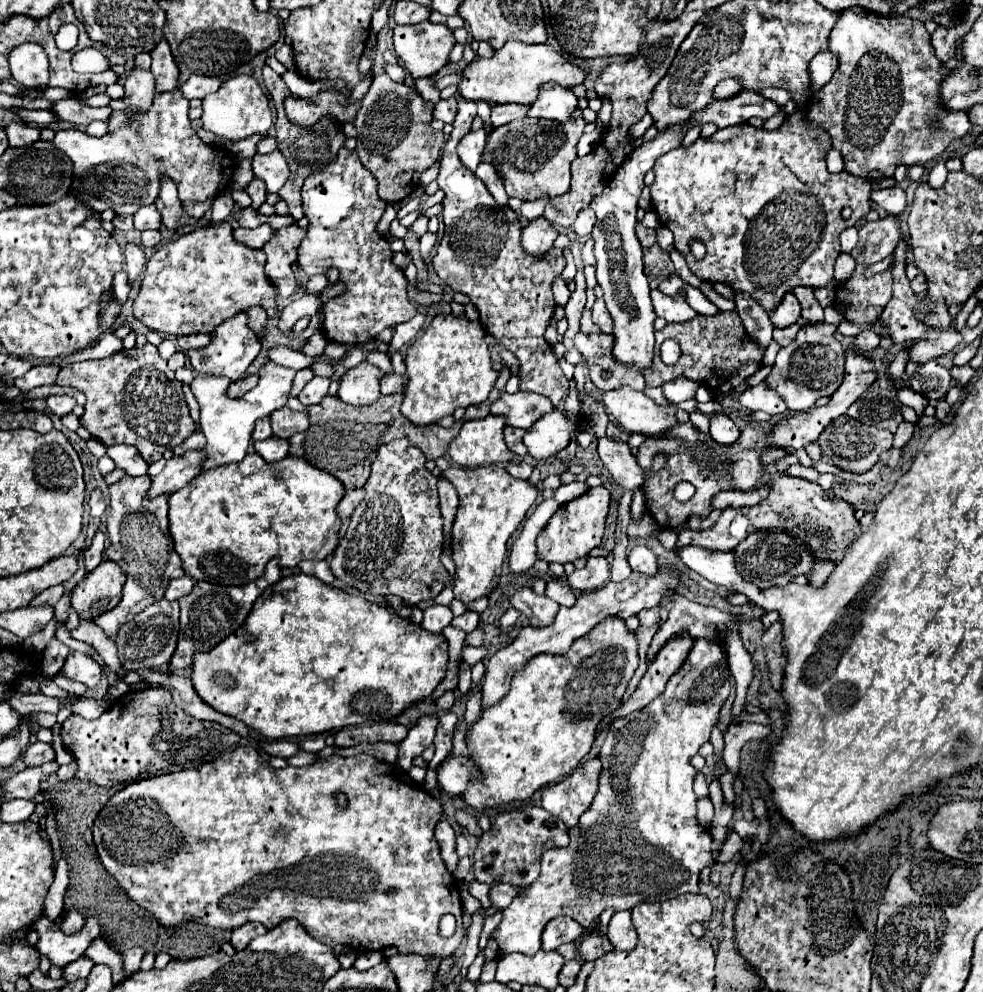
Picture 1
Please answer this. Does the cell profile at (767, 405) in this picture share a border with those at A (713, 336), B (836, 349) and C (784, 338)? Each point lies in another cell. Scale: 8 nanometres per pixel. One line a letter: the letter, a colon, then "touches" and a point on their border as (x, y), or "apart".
A: touches (738, 400)
B: touches (778, 394)
C: apart

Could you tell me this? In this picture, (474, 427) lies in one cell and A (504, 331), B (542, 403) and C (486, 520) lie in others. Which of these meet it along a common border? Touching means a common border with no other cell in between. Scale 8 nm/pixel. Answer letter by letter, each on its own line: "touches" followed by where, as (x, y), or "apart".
A: apart
B: touches (500, 414)
C: touches (492, 464)

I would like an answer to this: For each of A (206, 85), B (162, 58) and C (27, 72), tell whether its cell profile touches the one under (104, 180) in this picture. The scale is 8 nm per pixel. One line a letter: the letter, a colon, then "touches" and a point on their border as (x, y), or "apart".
A: touches (182, 94)
B: touches (166, 91)
C: apart

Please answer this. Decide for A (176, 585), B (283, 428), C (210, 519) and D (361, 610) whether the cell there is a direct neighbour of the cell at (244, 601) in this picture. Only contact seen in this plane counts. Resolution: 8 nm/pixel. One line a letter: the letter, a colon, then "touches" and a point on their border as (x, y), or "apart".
A: touches (188, 593)
B: apart
C: touches (245, 583)
D: touches (237, 627)

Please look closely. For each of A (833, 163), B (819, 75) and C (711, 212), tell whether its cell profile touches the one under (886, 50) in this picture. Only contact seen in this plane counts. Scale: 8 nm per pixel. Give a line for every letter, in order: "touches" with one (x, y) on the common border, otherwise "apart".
A: touches (842, 157)
B: touches (832, 74)
C: touches (818, 126)

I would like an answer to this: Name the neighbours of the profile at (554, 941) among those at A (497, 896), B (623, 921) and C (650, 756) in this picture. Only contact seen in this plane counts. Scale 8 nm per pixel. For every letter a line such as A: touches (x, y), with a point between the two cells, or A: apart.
A: apart
B: apart
C: touches (557, 917)

